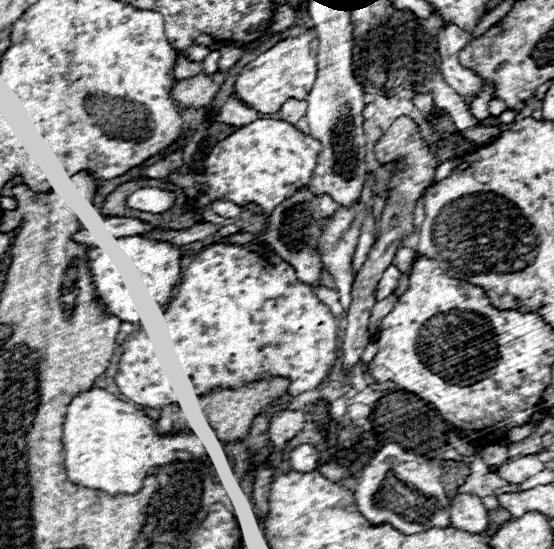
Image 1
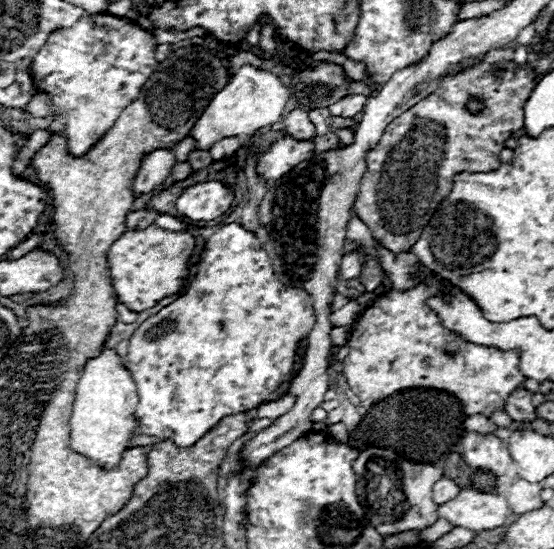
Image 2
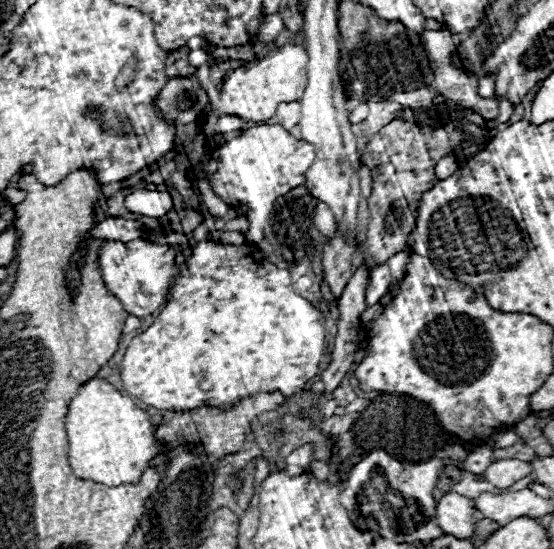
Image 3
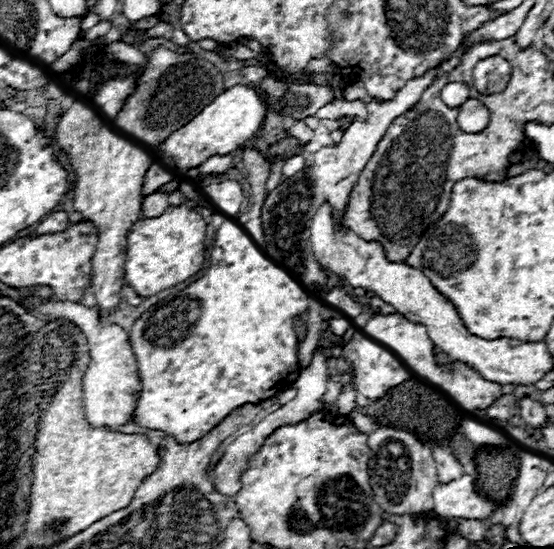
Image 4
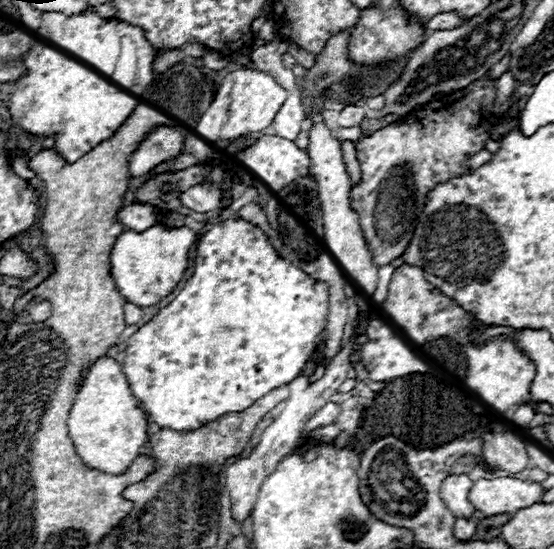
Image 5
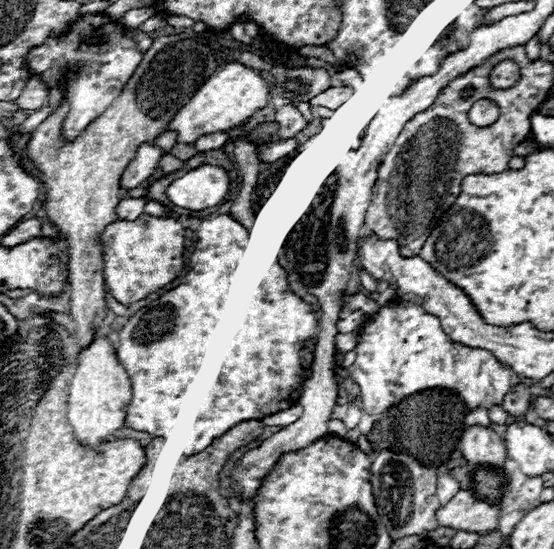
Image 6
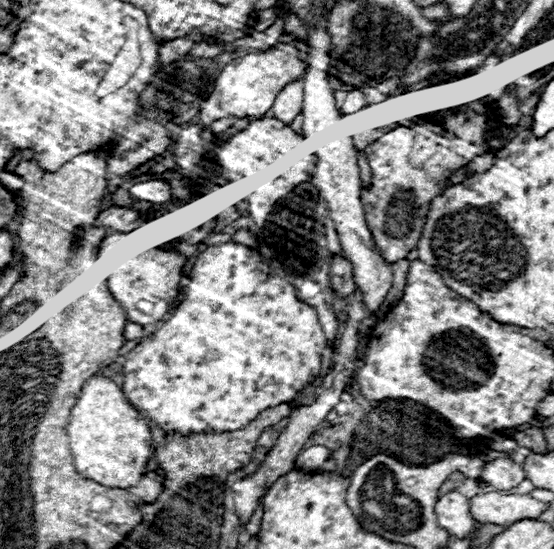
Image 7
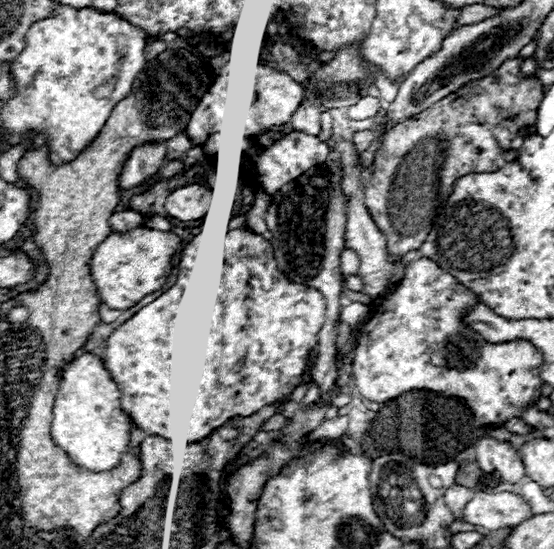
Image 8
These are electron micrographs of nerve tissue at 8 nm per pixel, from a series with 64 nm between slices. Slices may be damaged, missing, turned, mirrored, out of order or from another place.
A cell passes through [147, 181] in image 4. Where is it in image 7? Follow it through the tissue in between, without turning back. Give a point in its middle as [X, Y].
[43, 98]

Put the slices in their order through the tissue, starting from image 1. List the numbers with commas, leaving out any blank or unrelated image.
1, 3, 7, 5, 8, 2, 6, 4

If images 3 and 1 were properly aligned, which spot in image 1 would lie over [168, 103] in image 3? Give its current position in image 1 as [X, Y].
[175, 98]

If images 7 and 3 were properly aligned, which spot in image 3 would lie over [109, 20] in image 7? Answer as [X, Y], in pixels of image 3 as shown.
[113, 27]

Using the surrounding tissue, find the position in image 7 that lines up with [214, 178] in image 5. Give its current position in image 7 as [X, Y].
[202, 181]

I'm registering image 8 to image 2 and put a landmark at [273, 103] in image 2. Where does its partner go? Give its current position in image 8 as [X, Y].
[284, 105]

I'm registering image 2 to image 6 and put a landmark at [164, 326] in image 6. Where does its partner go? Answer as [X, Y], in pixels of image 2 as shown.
[172, 331]

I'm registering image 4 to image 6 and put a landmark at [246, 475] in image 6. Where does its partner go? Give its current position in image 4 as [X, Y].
[241, 460]

